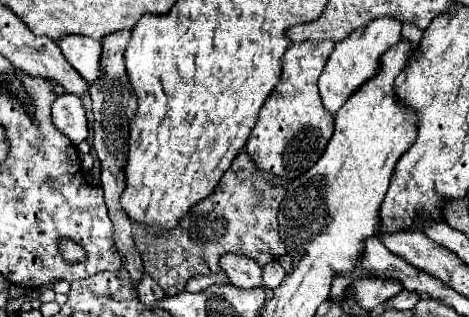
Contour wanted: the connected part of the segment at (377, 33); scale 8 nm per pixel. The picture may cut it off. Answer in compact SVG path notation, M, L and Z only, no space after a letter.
M379 18L375 22L369 22L363 30L355 30L351 38L337 42L319 78L319 92L325 110L329 114L335 114L355 90L359 90L365 82L369 82L379 72L381 56L399 42L401 42L401 22L395 22L395 18L383 18L383 20Z

